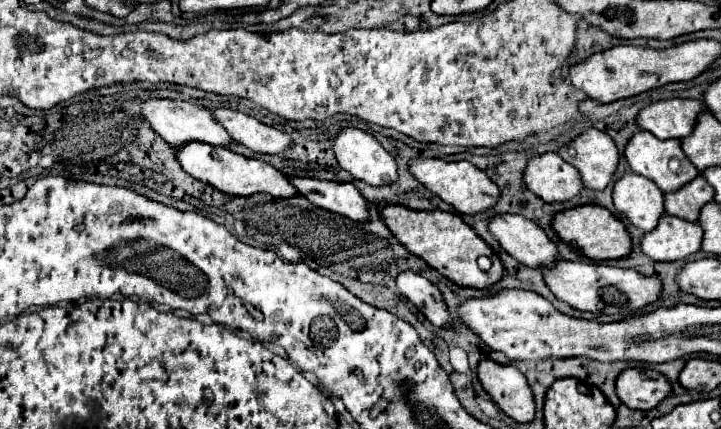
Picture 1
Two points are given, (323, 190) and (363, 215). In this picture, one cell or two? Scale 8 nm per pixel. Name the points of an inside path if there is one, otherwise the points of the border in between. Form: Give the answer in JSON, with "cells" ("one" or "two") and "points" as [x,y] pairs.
{"cells":"one","points":[[330,197],[338,209]]}

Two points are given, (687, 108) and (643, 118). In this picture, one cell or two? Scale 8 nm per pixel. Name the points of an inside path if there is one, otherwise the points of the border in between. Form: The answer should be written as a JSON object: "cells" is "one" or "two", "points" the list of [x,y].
{"cells":"one","points":[[645,116]]}

